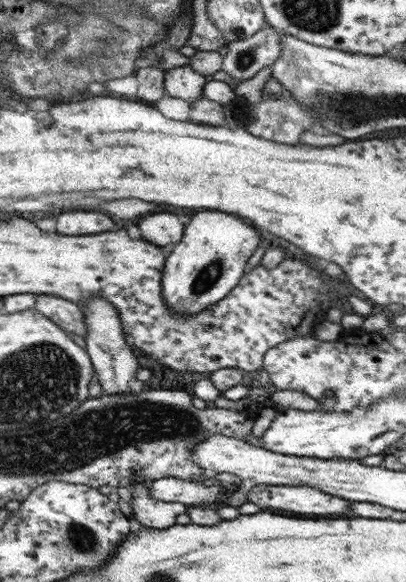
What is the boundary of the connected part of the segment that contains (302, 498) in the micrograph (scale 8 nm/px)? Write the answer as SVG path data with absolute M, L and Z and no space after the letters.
M307 485L253 486L247 500L272 512L278 509L321 516L347 516L351 508L351 501Z

